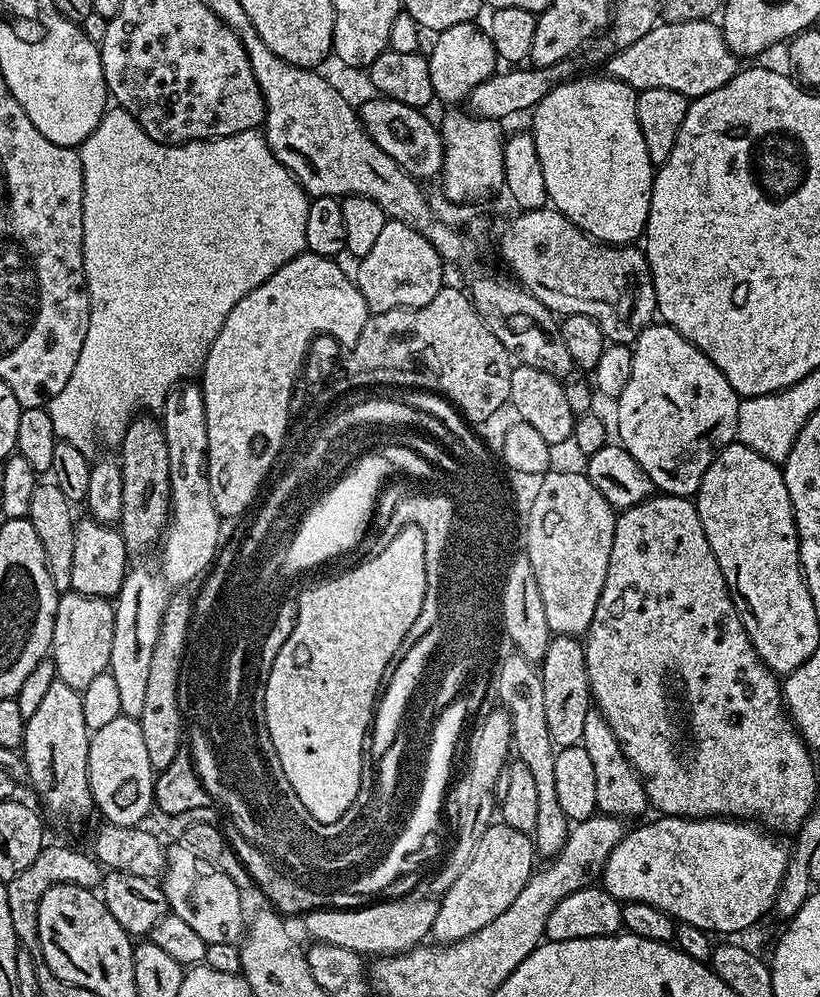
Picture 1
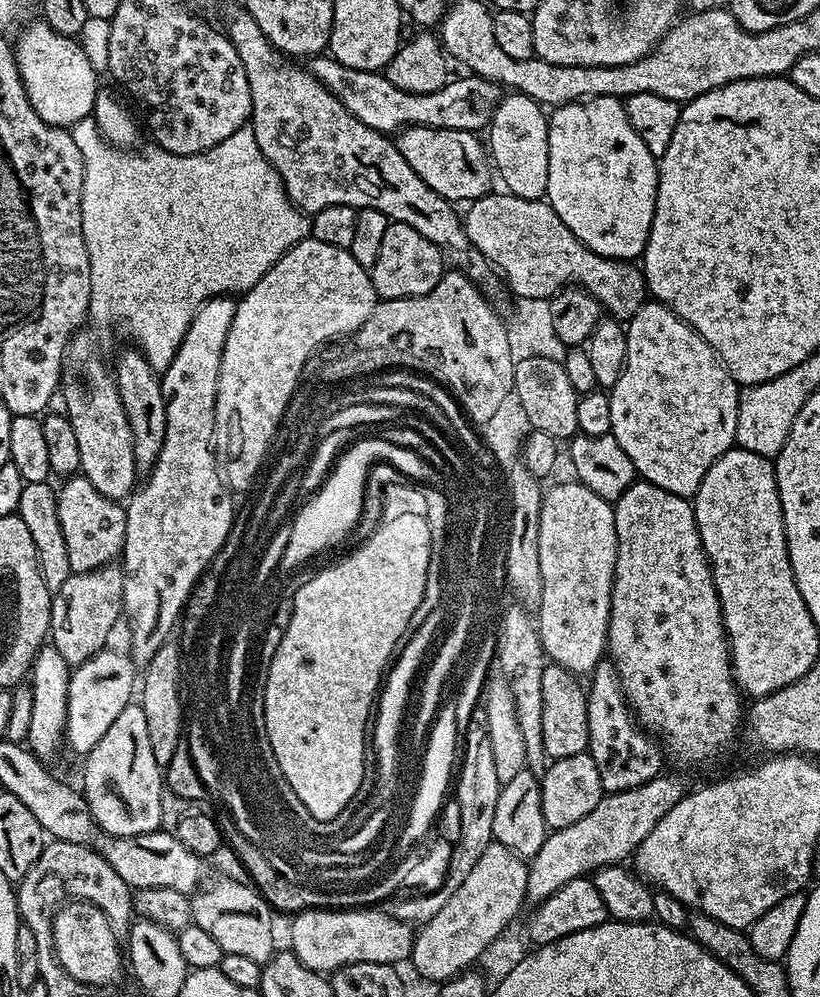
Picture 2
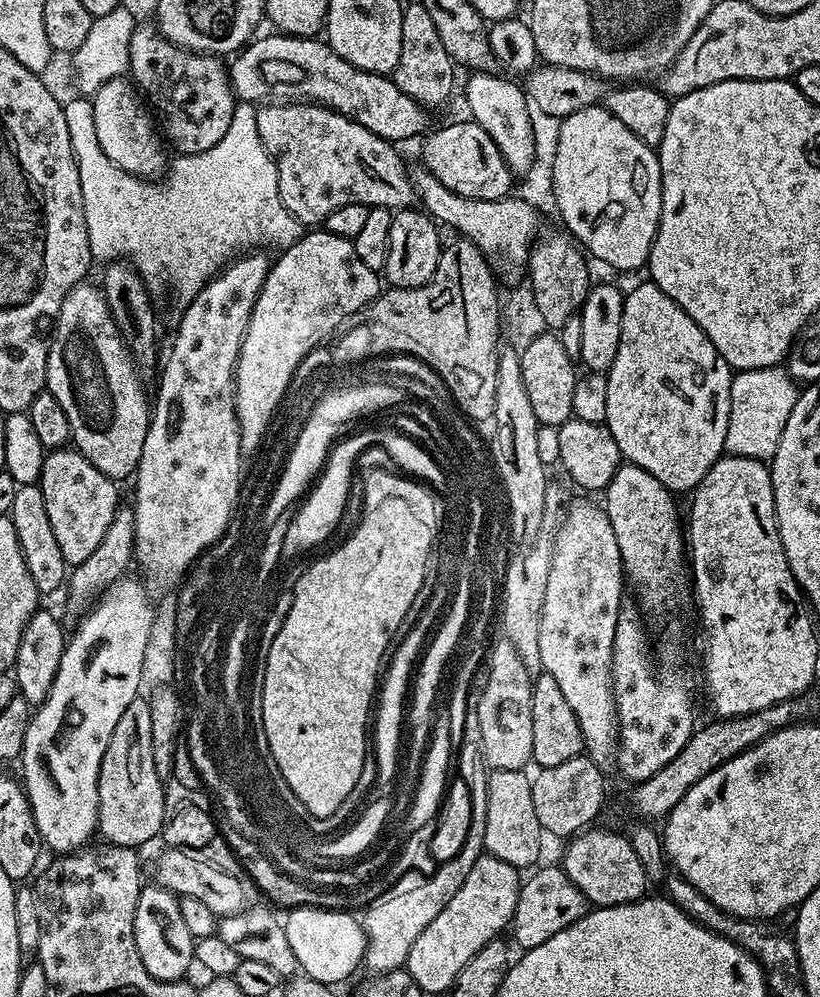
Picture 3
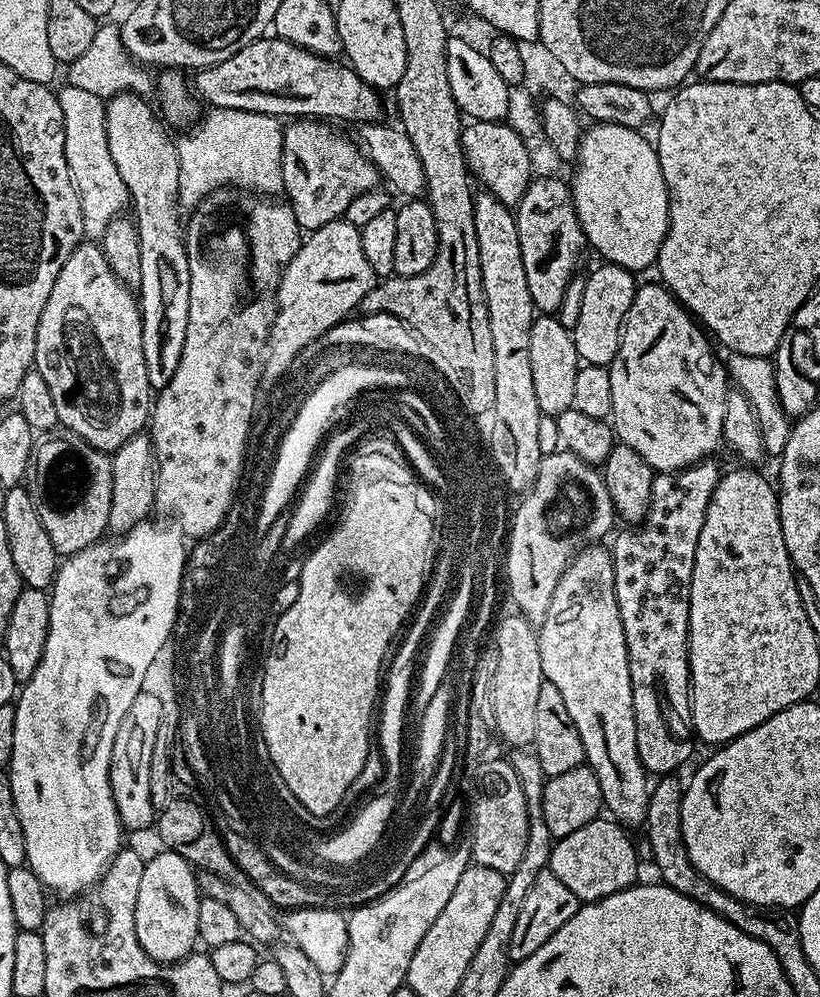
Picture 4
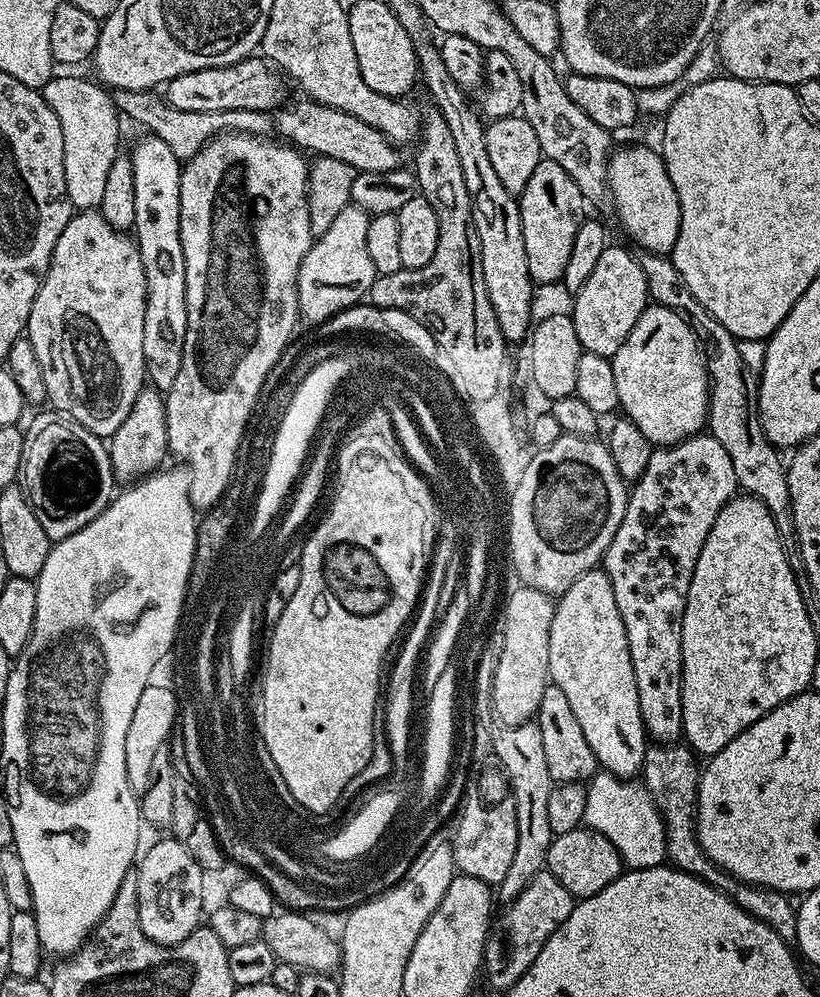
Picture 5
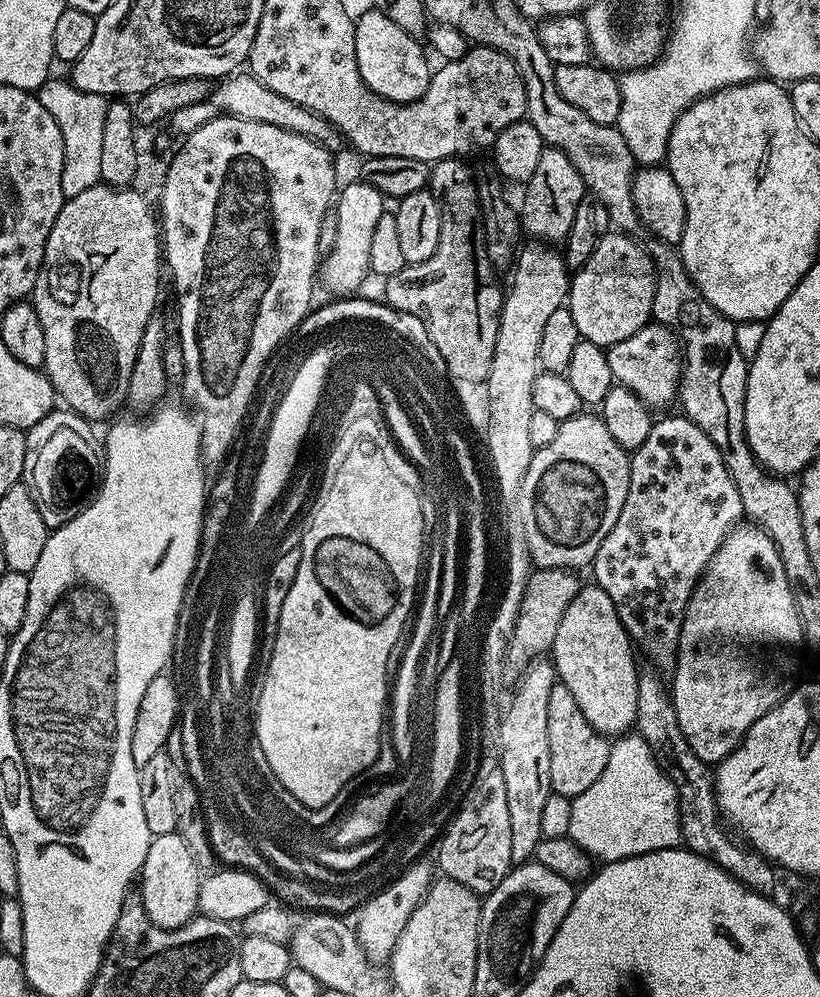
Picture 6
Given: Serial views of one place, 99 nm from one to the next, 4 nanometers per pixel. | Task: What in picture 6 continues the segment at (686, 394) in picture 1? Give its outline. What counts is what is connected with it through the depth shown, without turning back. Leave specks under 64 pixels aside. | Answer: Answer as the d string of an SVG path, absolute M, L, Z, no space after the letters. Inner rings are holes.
M650 322L637 334L615 343L606 351L613 379L638 394L644 403L655 408L677 397L683 376L683 361L679 341L667 325Z

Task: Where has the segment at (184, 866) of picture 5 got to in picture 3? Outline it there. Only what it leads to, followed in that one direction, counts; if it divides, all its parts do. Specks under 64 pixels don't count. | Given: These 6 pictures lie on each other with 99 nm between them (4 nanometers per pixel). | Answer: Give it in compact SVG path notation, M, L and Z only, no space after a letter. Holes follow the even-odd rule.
M152 882L150 886L141 887L140 897L136 900L134 914L134 942L138 946L138 958L142 958L142 966L146 966L148 973L156 980L184 980L188 967L194 964L194 938L182 918L180 902L175 892L160 887Z

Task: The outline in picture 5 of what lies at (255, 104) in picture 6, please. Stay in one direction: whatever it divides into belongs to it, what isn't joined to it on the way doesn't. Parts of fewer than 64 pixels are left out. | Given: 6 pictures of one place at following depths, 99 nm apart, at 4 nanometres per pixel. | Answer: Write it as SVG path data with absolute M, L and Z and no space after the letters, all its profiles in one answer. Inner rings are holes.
M300 98L297 104L285 103L275 113L274 128L277 133L280 131L279 139L293 148L316 156L338 158L338 162L346 162L346 166L356 172L385 172L402 164L401 149L391 144L374 126L366 126L366 122L354 118L354 114L334 110L334 106L318 104L307 98Z

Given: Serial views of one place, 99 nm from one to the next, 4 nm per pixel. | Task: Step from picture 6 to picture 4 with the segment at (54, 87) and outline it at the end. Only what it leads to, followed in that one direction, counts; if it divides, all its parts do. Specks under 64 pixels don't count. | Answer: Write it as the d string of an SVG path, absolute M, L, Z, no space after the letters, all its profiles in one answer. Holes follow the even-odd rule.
M63 85L57 91L62 108L63 128L66 134L66 160L70 166L72 180L82 202L84 234L89 241L96 242L104 235L110 222L129 207L128 188L116 168L108 150L105 132L105 99L81 88Z

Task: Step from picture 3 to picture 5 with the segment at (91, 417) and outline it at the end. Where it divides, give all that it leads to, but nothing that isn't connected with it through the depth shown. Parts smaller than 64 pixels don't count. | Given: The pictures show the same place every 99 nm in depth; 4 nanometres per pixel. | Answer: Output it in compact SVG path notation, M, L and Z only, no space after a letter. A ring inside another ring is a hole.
M80 210L66 222L66 230L58 234L58 246L54 246L54 254L50 258L50 266L42 286L38 290L38 298L34 298L34 306L30 306L30 318L26 329L26 339L34 346L34 354L38 354L38 362L42 366L42 378L46 382L47 403L57 412L74 418L76 424L81 424L101 438L111 438L126 422L126 416L134 407L134 398L146 386L146 375L143 354L143 326L146 319L147 282L143 272L143 262L139 254L139 246L127 231L110 226L106 218L96 210Z

